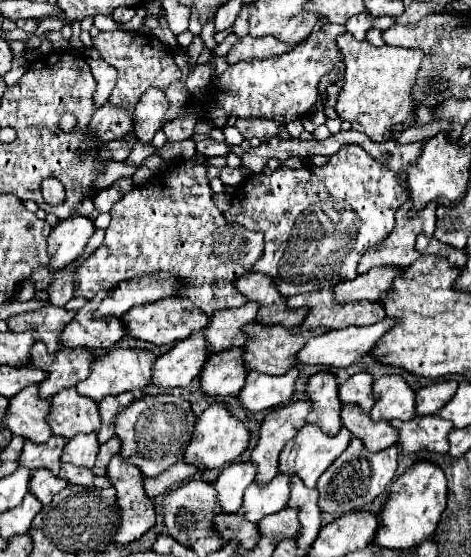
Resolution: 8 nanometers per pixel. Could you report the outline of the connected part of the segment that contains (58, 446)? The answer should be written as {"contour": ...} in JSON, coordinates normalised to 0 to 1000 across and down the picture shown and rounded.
{"contour":[[[110,783],[93,797],[76,797],[76,794],[55,790],[47,819],[42,819],[42,833],[64,840],[64,844],[102,840],[115,851],[123,851],[127,833],[132,833],[127,819],[132,819],[132,808],[136,808],[140,794],[144,794],[140,786],[123,786],[123,783]]]}

